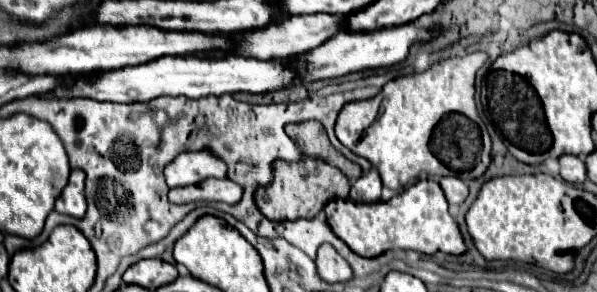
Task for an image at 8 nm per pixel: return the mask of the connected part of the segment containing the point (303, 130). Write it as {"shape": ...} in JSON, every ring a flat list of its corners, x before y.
{"shape":[[309,120,309,122,301,122,301,124,287,124,285,132,293,138,293,142,301,148,301,152,305,156,319,158,319,160,325,160,327,164,337,166,351,180,361,176,361,168,357,164,353,164,351,160,347,160,341,152,337,152,331,146,331,142,325,134,325,128,321,128,321,122]]}

